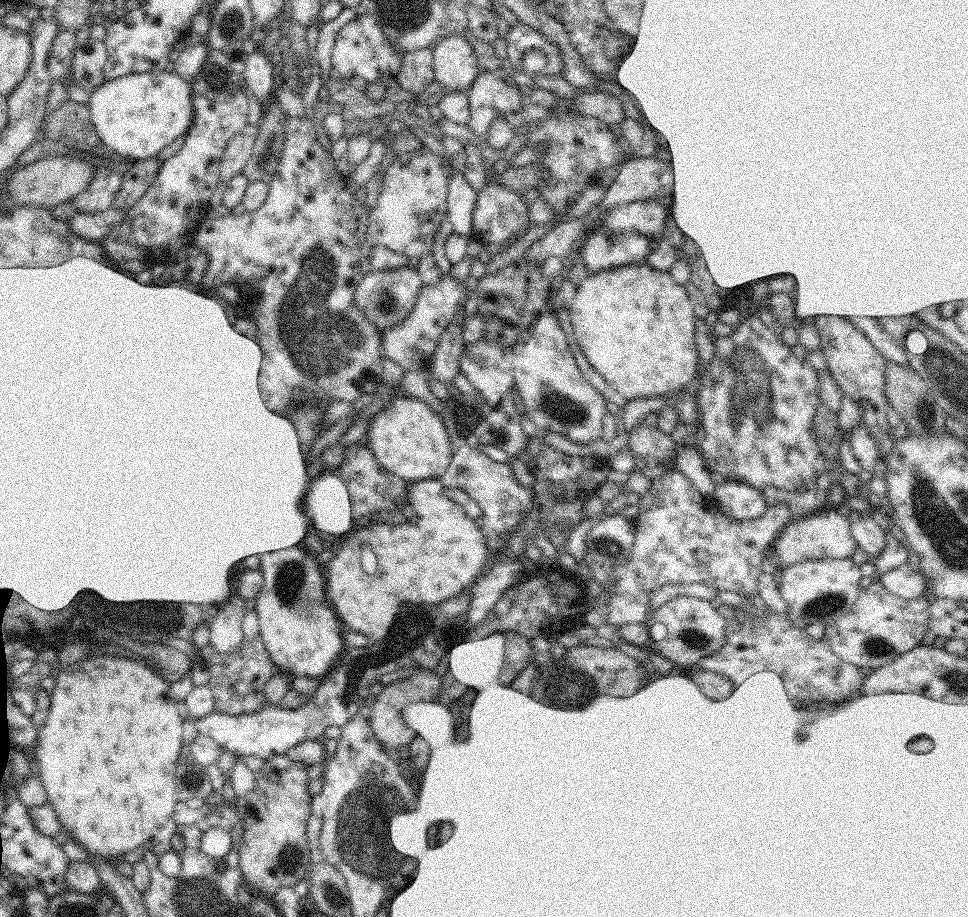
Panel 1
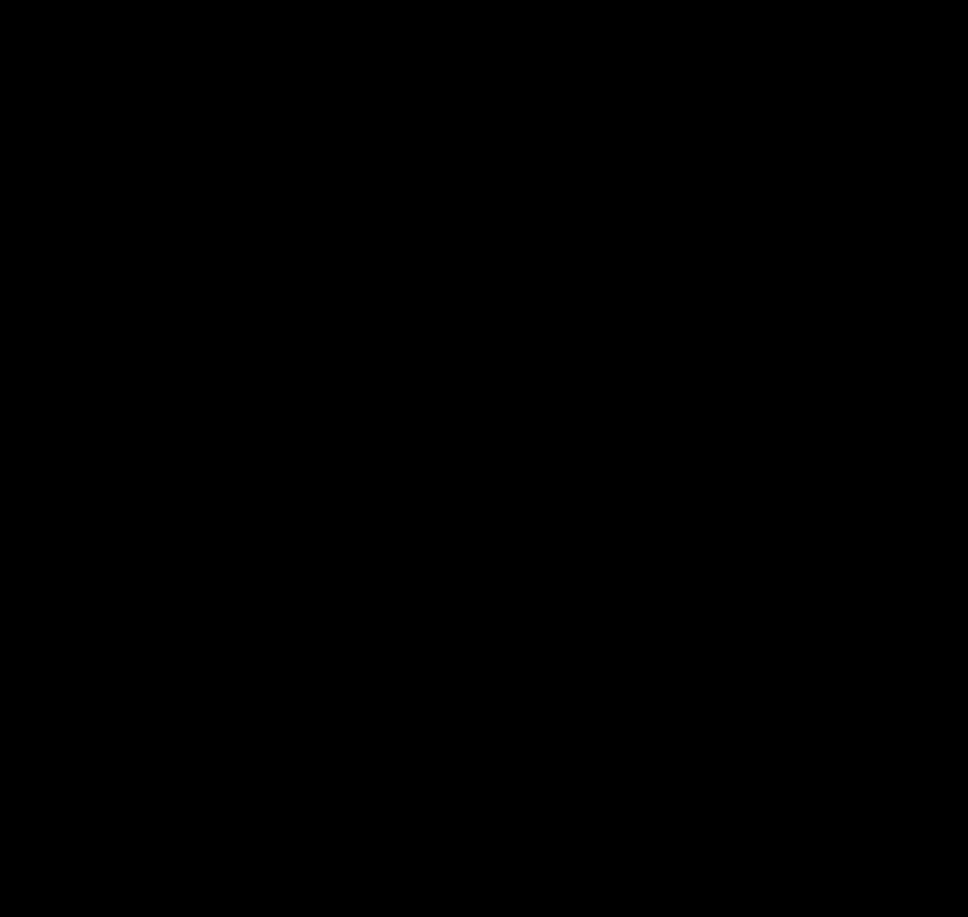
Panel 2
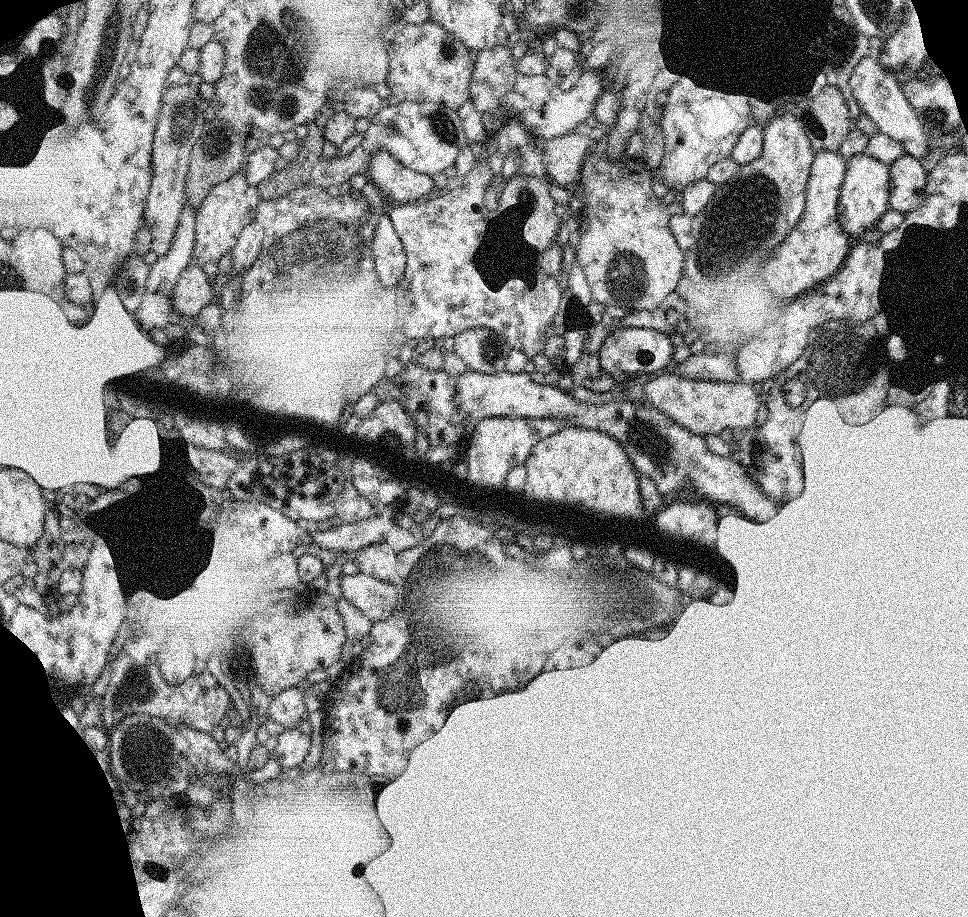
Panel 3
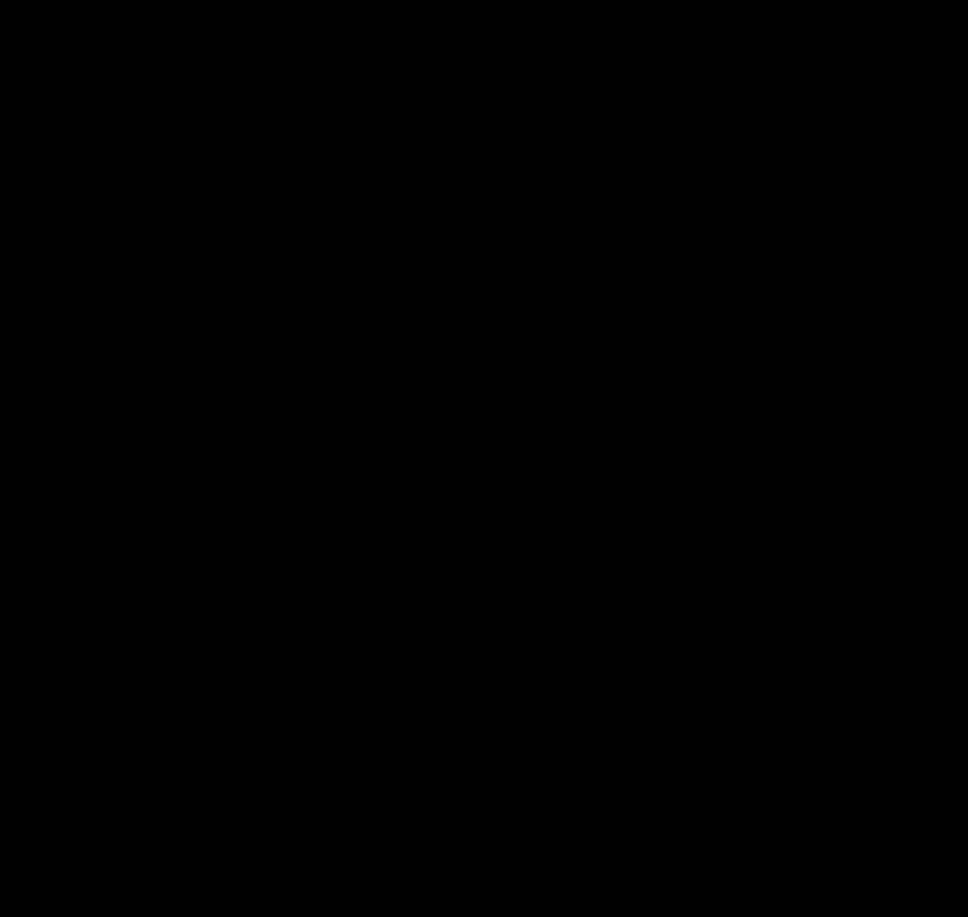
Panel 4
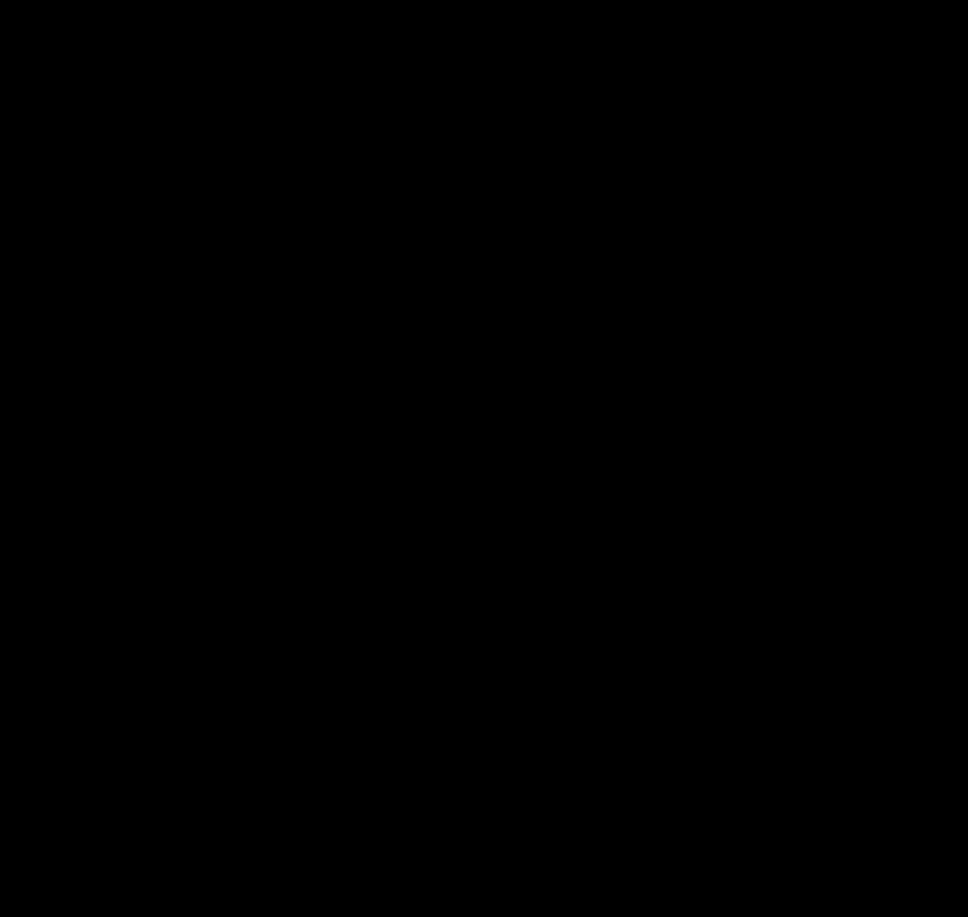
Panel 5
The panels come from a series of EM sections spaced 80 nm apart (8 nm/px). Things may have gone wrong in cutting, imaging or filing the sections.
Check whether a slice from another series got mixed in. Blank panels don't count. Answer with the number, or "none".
none

